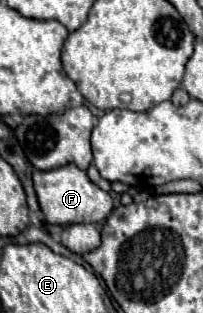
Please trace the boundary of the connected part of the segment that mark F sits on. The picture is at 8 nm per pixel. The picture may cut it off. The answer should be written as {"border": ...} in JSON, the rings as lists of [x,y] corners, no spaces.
{"border":[[[65,165],[53,171],[35,171],[33,185],[39,199],[39,207],[45,215],[45,221],[51,225],[73,225],[73,223],[103,223],[111,209],[113,199],[107,191],[99,189],[85,171],[75,165]]]}

